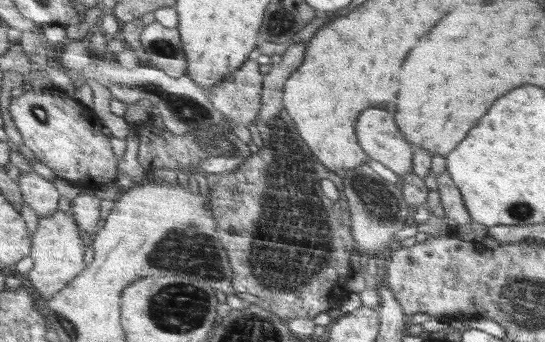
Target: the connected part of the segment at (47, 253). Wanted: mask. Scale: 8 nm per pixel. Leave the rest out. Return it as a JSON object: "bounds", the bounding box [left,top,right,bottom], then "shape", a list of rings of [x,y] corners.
{"bounds":[29,210,86,303],"shape":[[[56,210],[49,216],[40,216],[37,230],[32,233],[34,239],[34,250],[31,257],[35,260],[34,267],[29,272],[29,280],[35,286],[43,303],[54,298],[72,279],[82,273],[86,267],[84,263],[84,243],[80,239],[76,219],[70,214]]]}

